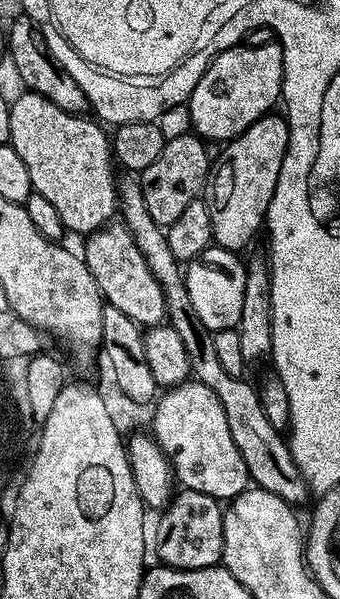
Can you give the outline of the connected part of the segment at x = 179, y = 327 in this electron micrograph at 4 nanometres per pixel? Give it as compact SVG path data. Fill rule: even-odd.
M134 176L118 182L119 204L121 206L121 221L127 226L141 255L145 255L145 261L149 263L149 269L161 283L165 303L167 304L167 318L173 331L181 335L185 342L185 351L189 354L191 371L194 380L205 383L217 399L221 399L221 407L225 407L225 420L229 423L229 435L233 435L233 443L237 443L237 451L241 451L241 459L245 459L247 476L258 488L272 492L280 496L288 504L299 507L309 490L297 463L291 454L291 446L285 440L284 434L269 423L265 415L265 407L259 398L259 390L253 384L250 385L243 377L234 377L221 367L217 360L217 351L213 348L213 336L203 326L201 319L197 319L197 311L193 311L193 303L189 303L189 291L184 274L181 272L181 263L169 251L167 234L157 223L153 223L153 215L149 215L149 207L145 207L143 188ZM123 213L123 217L122 217Z

